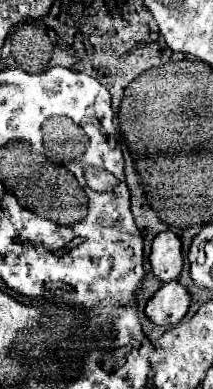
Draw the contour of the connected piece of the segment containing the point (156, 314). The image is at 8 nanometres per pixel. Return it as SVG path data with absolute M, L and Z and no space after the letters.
M170 281L164 283L154 297L146 303L146 317L154 323L154 325L176 325L188 311L190 307L190 295L186 291L186 287L182 287L178 281Z

